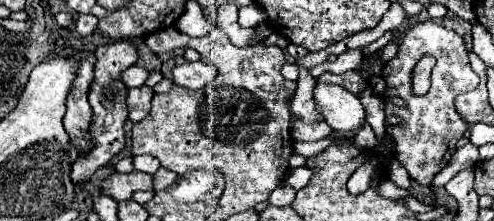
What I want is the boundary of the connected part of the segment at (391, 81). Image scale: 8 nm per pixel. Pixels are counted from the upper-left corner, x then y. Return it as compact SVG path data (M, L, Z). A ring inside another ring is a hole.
M420 22L414 26L402 40L398 56L386 64L382 70L382 78L386 80L386 94L384 94L384 104L386 104L386 116L400 116L404 118L404 124L400 126L388 126L386 130L392 134L396 142L396 158L402 162L402 166L408 170L414 182L422 186L430 186L432 178L446 166L448 158L456 150L456 142L464 136L468 130L466 122L462 122L462 116L454 108L454 98L462 92L470 92L478 86L478 76L470 68L468 52L464 46L464 40L460 34L454 30L438 24L438 22ZM432 54L436 58L436 66L432 70L432 88L426 96L418 98L410 90L410 78L412 78L412 68L418 62L418 58ZM392 96L400 96L408 102L406 108L398 108L390 102Z

